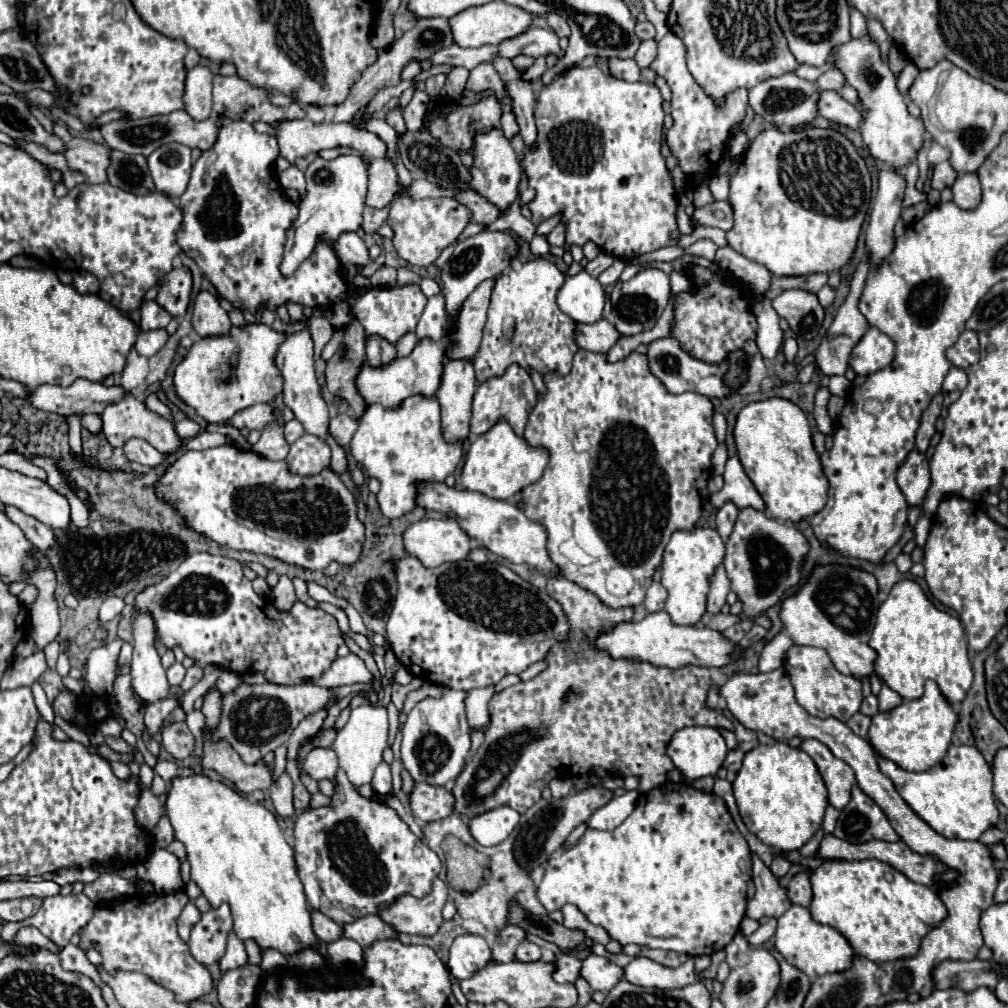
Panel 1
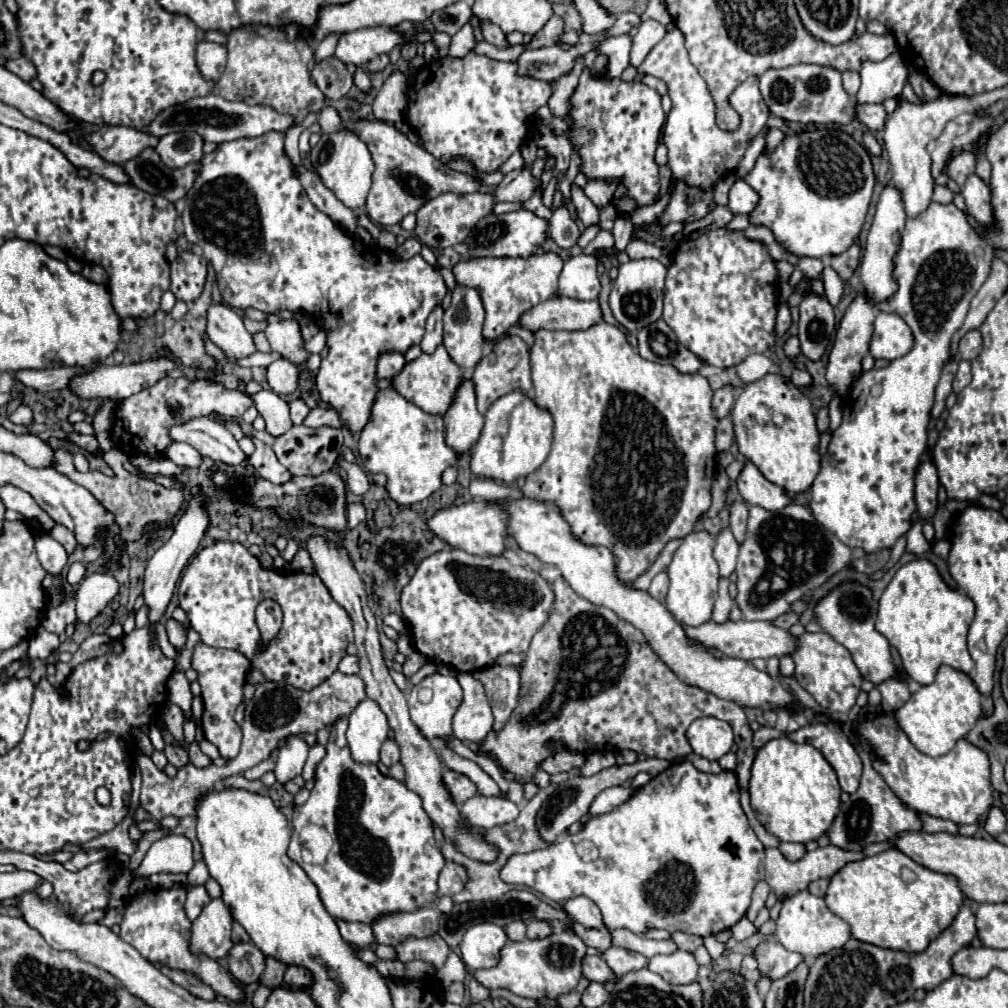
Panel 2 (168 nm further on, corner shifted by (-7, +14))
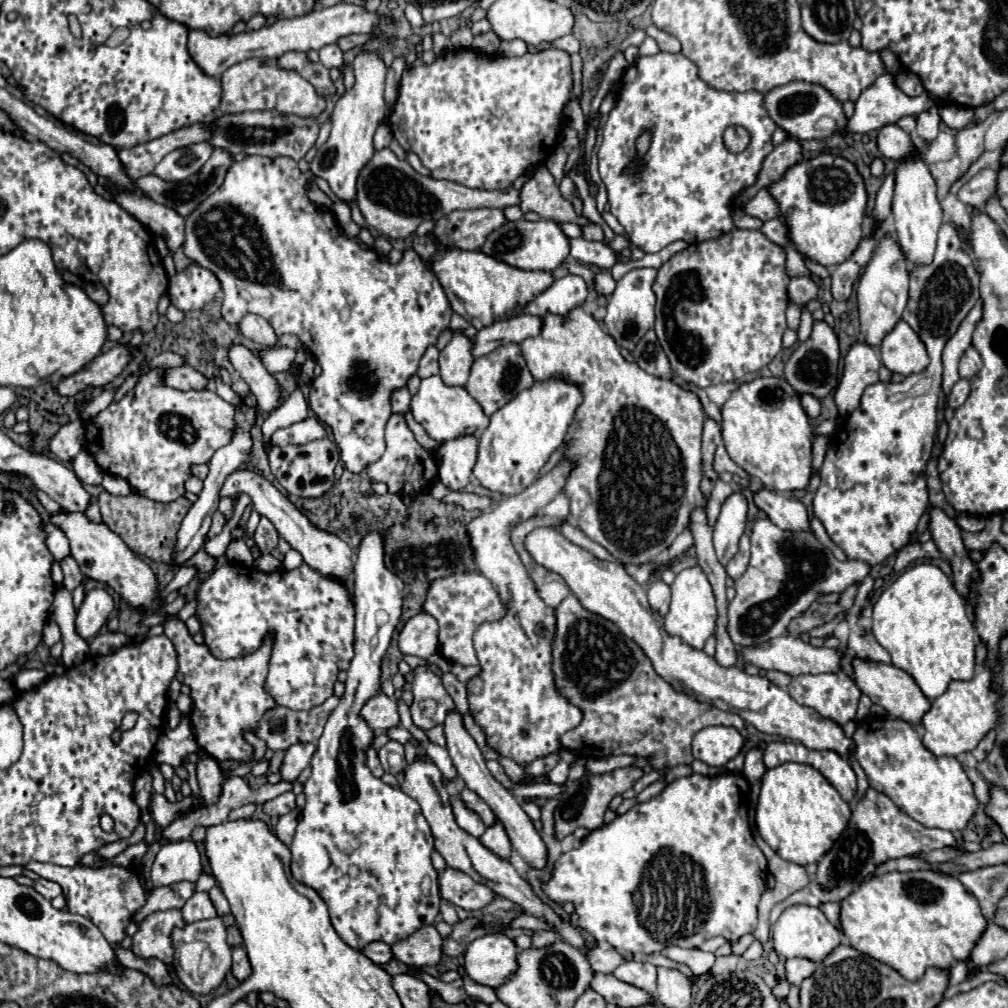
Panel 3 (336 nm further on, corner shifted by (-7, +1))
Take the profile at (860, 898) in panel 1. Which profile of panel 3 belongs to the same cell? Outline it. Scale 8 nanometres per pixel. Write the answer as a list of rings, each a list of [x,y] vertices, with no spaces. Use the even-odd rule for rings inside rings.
[[[924,869],[908,873],[892,871],[882,877],[872,877],[840,903],[840,929],[846,941],[860,953],[890,965],[910,981],[918,981],[926,967],[948,969],[952,963],[968,959],[970,949],[980,939],[986,923],[988,921],[980,915],[980,905],[972,899],[972,895],[968,895],[968,891],[964,891],[958,879]]]

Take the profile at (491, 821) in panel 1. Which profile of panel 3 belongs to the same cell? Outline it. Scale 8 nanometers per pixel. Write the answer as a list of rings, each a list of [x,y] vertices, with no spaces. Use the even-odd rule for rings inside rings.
[[[452,797],[452,809],[454,809],[454,815],[456,815],[456,823],[466,831],[470,833],[472,837],[482,837],[482,833],[486,831],[486,825],[484,821],[474,813],[470,811],[466,805],[462,805],[462,801],[458,797]]]

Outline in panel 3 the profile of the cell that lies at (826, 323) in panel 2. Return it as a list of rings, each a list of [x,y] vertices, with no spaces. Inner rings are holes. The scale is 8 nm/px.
[[[814,321],[810,337],[794,349],[786,363],[786,381],[794,387],[796,393],[804,395],[810,393],[818,399],[826,397],[836,389],[838,383],[838,361],[840,361],[840,351],[838,351],[838,337],[834,329],[826,321]]]

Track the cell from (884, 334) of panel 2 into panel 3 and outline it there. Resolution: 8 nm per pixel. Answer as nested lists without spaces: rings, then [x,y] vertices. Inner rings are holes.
[[[902,319],[880,343],[882,365],[894,373],[920,373],[928,365],[928,355],[920,337]]]

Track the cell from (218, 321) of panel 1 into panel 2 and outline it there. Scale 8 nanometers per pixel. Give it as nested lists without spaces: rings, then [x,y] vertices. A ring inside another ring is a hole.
[[[226,304],[210,306],[206,334],[228,356],[228,360],[238,360],[256,352],[252,334],[246,330],[236,310]]]

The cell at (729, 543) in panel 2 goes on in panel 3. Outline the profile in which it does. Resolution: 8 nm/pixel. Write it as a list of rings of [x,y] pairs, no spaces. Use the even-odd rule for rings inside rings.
[[[732,493],[726,499],[720,517],[716,521],[714,535],[712,535],[714,551],[724,567],[738,551],[738,539],[744,533],[744,525],[746,525],[746,511],[748,511],[746,499],[740,493]]]

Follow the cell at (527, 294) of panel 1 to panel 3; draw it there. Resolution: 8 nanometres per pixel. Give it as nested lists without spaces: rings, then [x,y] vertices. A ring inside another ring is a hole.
[[[446,249],[434,257],[432,269],[444,287],[452,309],[478,331],[486,327],[486,311],[494,311],[494,321],[498,317],[522,315],[524,307],[554,283],[552,273],[522,271],[518,267],[510,267],[508,263],[500,263],[480,251]]]

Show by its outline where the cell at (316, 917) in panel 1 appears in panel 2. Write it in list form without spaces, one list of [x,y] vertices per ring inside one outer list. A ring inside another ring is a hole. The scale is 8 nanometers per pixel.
[[[338,920],[338,928],[340,934],[346,942],[354,944],[356,948],[372,948],[376,944],[376,938],[372,934],[372,928],[368,924],[360,924],[360,922],[344,922]]]

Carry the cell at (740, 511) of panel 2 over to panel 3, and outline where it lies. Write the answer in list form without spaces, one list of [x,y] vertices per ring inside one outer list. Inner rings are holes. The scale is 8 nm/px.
[[[742,535],[742,539],[740,539],[740,549],[738,549],[738,553],[730,559],[730,563],[728,563],[728,567],[726,567],[726,573],[728,573],[732,579],[738,579],[738,577],[746,571],[748,559],[750,559],[750,539],[748,539],[748,535]]]

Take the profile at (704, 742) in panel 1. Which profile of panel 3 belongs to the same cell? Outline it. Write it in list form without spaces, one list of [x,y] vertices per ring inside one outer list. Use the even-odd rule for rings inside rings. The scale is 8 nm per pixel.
[[[706,727],[694,735],[692,753],[710,767],[722,767],[740,753],[742,745],[744,739],[734,727]]]

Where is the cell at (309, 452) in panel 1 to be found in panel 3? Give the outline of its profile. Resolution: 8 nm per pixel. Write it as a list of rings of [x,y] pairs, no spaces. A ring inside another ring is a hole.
[[[330,439],[310,441],[306,445],[274,445],[268,453],[270,469],[280,485],[298,497],[320,497],[334,485],[334,467],[340,461],[340,449]]]

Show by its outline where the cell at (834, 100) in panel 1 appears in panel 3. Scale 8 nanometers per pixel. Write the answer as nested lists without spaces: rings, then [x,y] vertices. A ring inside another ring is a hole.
[[[884,125],[876,139],[878,149],[888,159],[904,159],[914,151],[912,137],[898,125]]]

